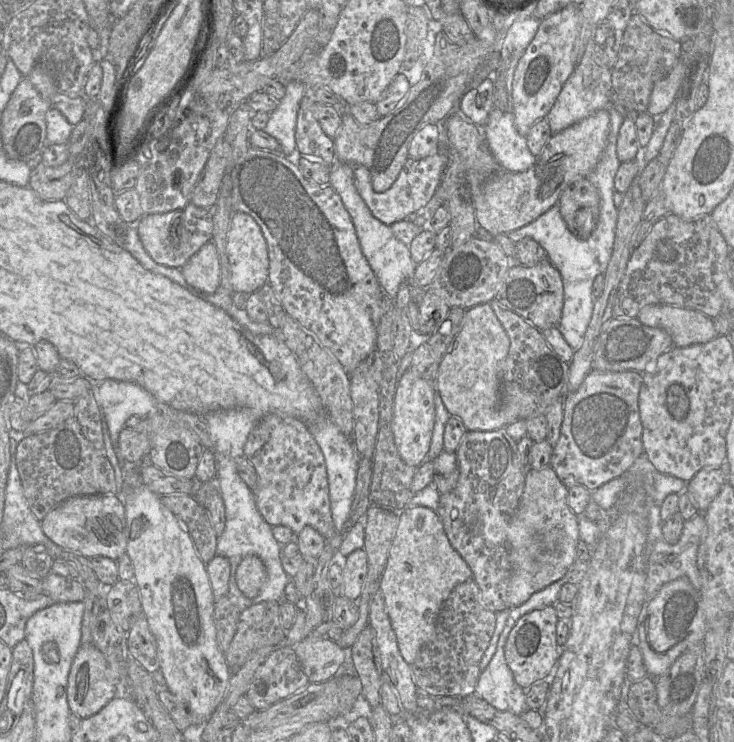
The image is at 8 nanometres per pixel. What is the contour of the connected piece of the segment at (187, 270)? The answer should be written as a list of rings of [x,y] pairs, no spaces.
[[[213,240],[204,244],[189,260],[180,268],[188,284],[197,290],[198,294],[211,294],[220,288],[221,264],[220,256]]]

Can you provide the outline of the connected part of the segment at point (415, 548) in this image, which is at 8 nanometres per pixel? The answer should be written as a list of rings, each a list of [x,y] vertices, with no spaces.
[[[423,506],[406,507],[398,512],[398,518],[397,530],[389,549],[379,588],[400,654],[406,663],[412,665],[421,649],[434,639],[437,616],[443,603],[457,585],[472,579],[473,573],[465,560],[452,547],[436,511]]]

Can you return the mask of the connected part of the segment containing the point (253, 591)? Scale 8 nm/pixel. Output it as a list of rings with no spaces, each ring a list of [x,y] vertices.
[[[255,555],[242,559],[236,570],[236,583],[239,590],[247,598],[255,598],[267,579],[266,567]]]

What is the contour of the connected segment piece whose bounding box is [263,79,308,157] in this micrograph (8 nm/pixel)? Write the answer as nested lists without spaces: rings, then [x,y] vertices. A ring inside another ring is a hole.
[[[296,79],[286,83],[285,96],[278,102],[277,108],[269,114],[267,125],[263,129],[280,143],[280,152],[287,157],[296,156],[295,129],[300,102],[307,87]]]

